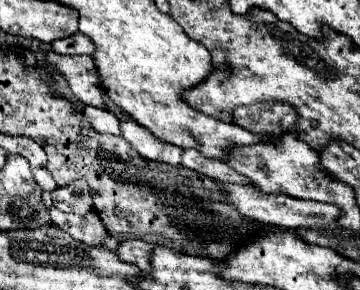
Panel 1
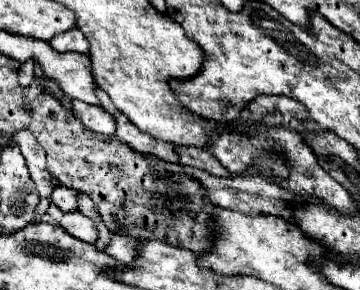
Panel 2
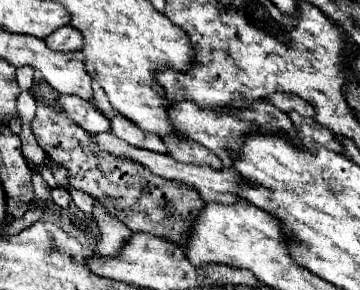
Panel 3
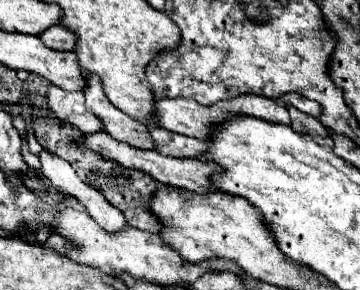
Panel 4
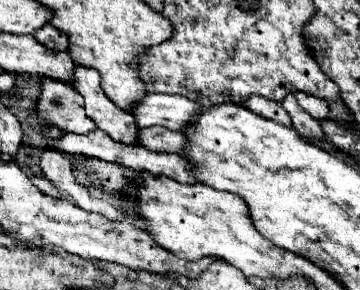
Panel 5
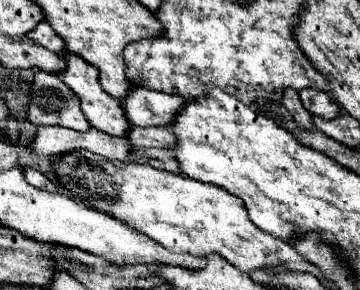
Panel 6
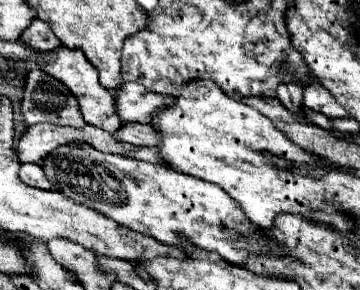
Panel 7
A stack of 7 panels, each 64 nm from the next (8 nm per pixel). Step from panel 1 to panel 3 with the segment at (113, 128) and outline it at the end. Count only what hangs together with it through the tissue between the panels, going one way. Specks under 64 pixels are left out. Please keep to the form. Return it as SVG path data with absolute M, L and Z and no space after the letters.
M60 94L58 96L58 110L64 112L68 118L76 120L76 124L80 128L84 128L90 134L98 134L98 132L108 132L108 120L104 118L102 112L96 112L96 108L92 108L92 104L88 104L88 100L80 98L80 96L70 96L70 94Z

